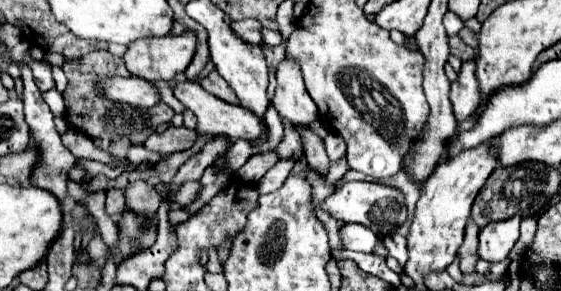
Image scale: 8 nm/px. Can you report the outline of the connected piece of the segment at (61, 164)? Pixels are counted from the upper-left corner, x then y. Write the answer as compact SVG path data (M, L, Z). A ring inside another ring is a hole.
M26 64L22 66L22 80L24 80L24 114L26 114L26 122L28 122L28 126L30 126L32 138L36 140L36 144L38 144L38 148L40 148L40 162L38 162L38 166L34 168L30 180L32 180L36 186L40 186L40 188L52 192L52 194L60 200L60 204L64 206L64 198L68 196L68 190L66 190L68 170L74 166L74 160L76 160L76 158L70 154L68 148L64 148L64 144L62 144L62 140L60 140L60 134L58 134L56 128L54 128L52 112L50 112L48 104L42 100L42 94L40 94L40 90L36 88L34 78L32 78L32 72L30 72L30 68L28 68Z

